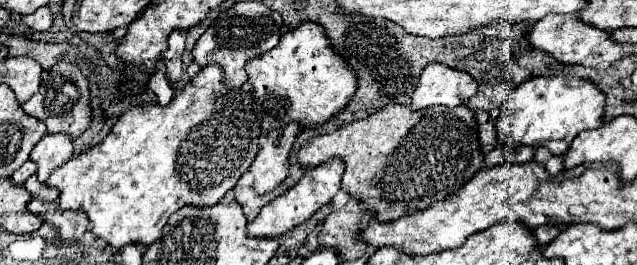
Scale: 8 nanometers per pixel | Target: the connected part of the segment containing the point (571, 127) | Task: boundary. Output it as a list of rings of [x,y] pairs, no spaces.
[[[572,75],[532,77],[514,89],[496,119],[500,141],[514,141],[530,147],[548,147],[552,155],[564,155],[574,137],[584,129],[598,129],[604,119],[606,95],[586,79]]]

